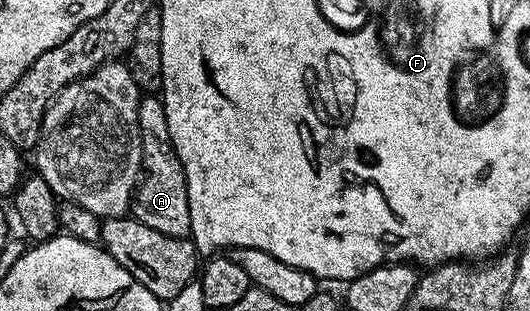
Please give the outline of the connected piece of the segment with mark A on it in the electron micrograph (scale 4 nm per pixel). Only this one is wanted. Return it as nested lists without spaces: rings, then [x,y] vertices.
[[[141,97],[138,108],[138,128],[142,136],[144,155],[140,165],[142,177],[136,183],[136,192],[132,195],[131,217],[154,228],[154,232],[162,232],[166,236],[175,238],[189,237],[192,229],[190,228],[190,200],[186,188],[186,176],[172,147],[163,97]]]

